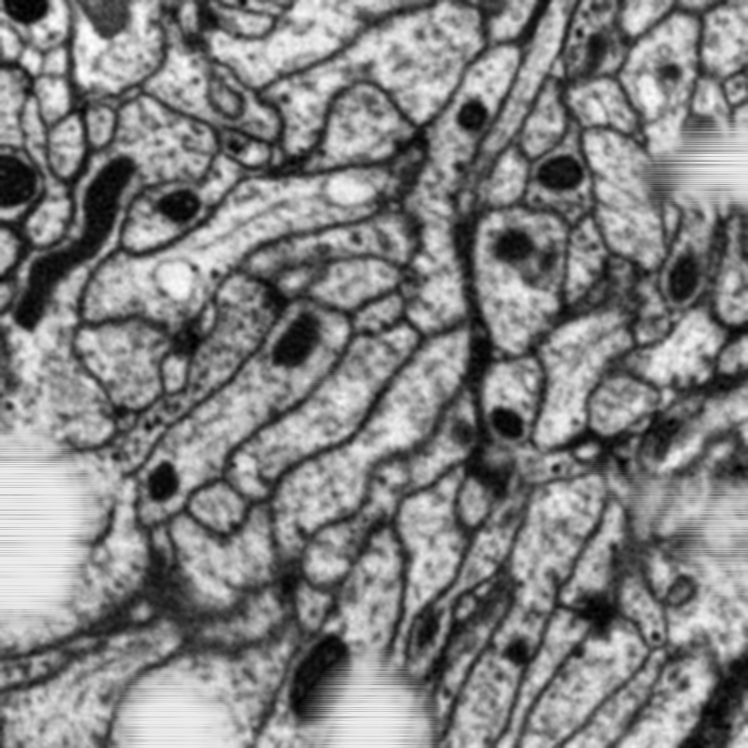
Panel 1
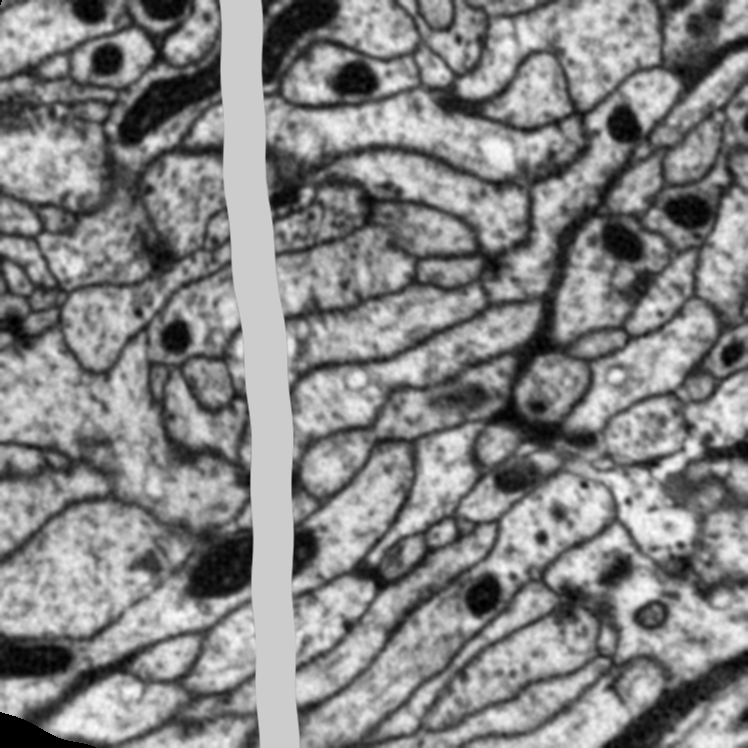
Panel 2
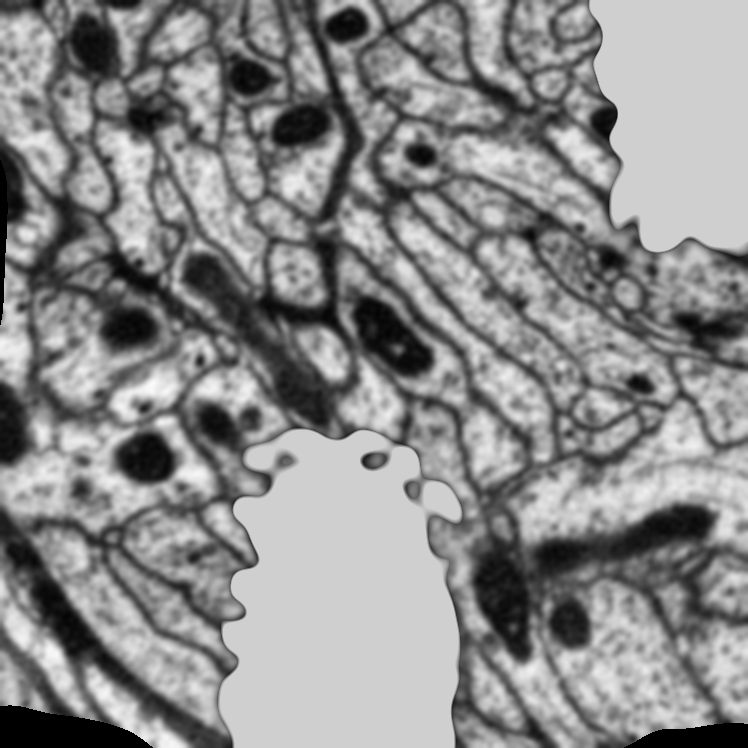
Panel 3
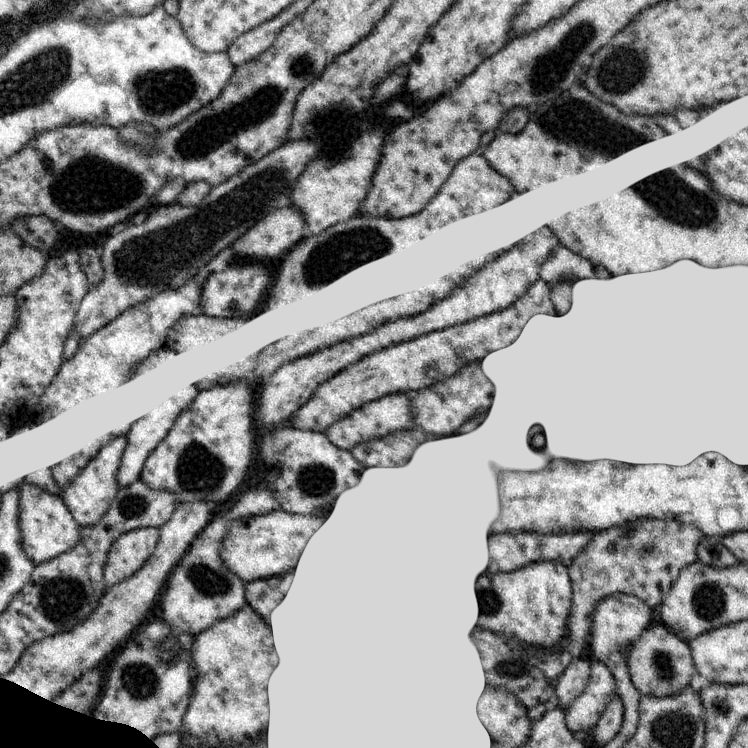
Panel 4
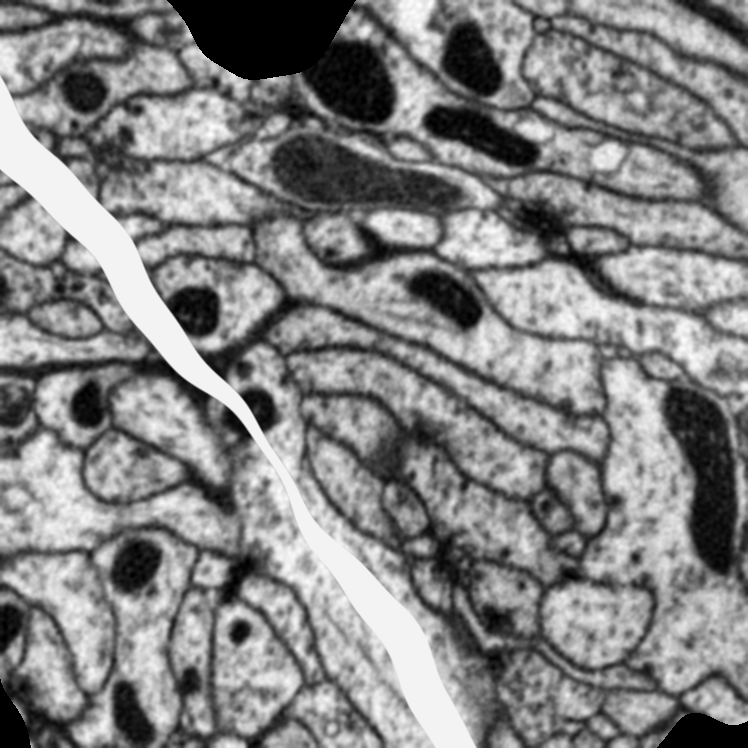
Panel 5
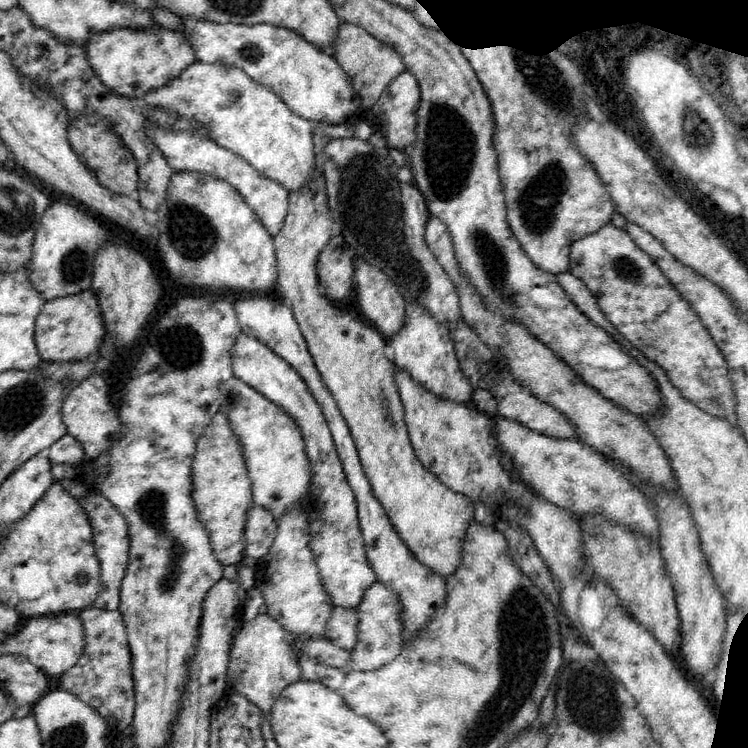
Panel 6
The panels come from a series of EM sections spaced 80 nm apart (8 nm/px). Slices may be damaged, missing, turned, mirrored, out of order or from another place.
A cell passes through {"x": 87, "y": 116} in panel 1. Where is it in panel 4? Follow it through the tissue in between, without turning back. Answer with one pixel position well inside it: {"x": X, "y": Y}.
{"x": 571, "y": 683}

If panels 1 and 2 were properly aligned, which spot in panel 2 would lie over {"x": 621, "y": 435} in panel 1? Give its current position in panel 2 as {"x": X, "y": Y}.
{"x": 643, "y": 463}

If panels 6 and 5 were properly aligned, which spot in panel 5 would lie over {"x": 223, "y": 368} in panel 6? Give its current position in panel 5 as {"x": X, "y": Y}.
{"x": 287, "y": 399}

